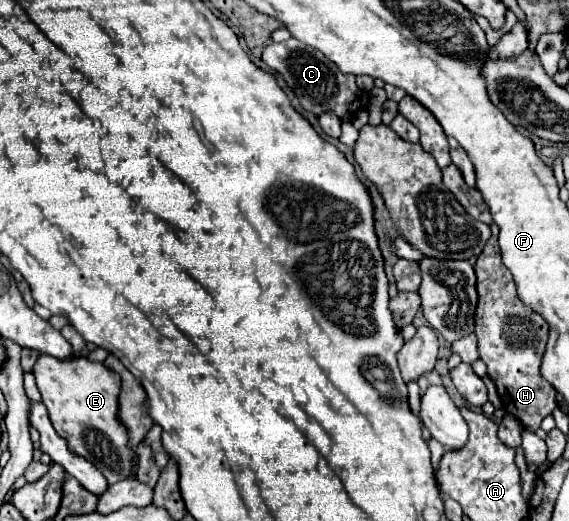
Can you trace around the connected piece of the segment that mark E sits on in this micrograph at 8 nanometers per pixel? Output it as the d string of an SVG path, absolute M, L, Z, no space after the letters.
M40 356L34 368L42 402L54 424L54 430L68 442L68 448L92 462L108 484L126 480L134 472L134 450L128 448L128 432L116 420L116 396L120 394L120 376L100 362L86 358L56 360Z

